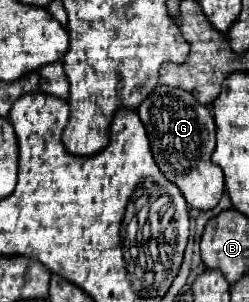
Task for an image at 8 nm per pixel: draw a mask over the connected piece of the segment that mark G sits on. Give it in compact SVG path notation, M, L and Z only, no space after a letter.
M159 84L141 102L137 112L147 130L153 158L165 178L177 184L191 208L213 208L219 202L225 184L221 168L211 162L211 154L215 150L215 122L209 106L199 104L195 96L185 90Z

